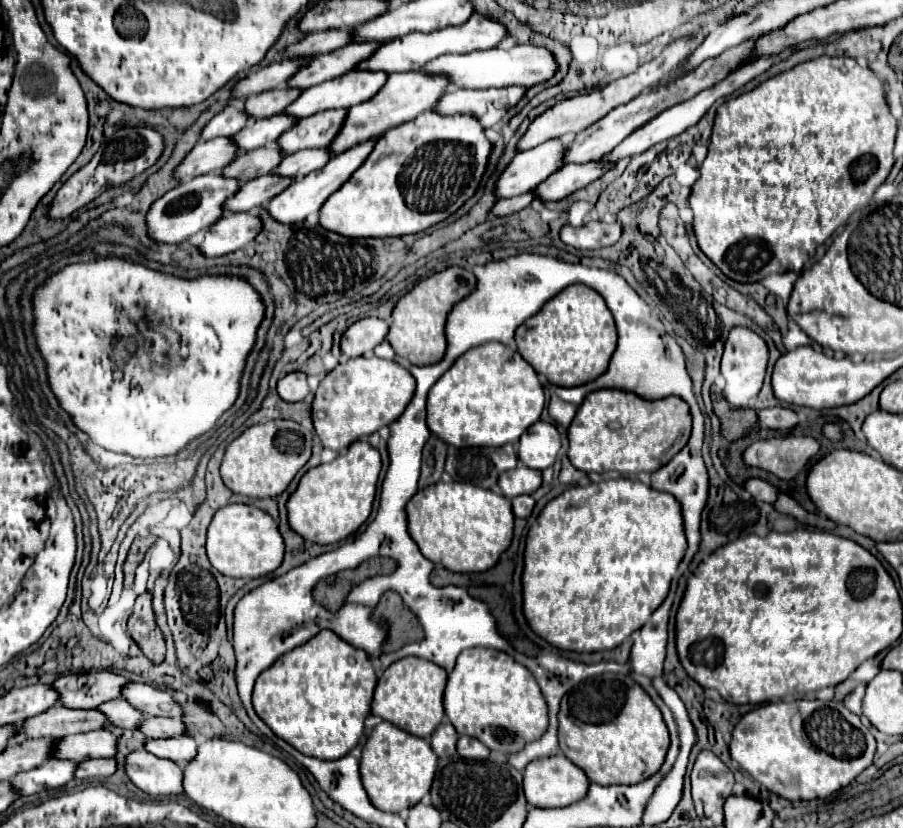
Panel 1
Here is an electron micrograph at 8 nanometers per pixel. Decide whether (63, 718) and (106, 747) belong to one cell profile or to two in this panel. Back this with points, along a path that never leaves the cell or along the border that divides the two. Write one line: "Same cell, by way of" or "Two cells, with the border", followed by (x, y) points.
Two cells, with the border (57, 740), (75, 734), (89, 733), (98, 729), (106, 728)

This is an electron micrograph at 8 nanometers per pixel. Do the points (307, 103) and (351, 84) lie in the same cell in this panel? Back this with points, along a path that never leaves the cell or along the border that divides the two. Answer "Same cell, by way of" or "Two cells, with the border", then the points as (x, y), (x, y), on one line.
Same cell, by way of (329, 92)

